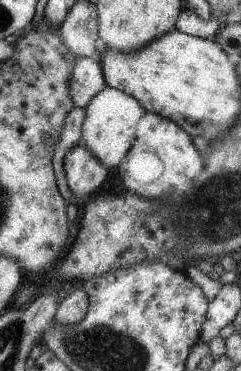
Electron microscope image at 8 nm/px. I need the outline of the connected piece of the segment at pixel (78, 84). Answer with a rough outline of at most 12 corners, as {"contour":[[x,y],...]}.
{"contour":[[75,57],[68,77],[74,106],[105,87],[98,62]]}

